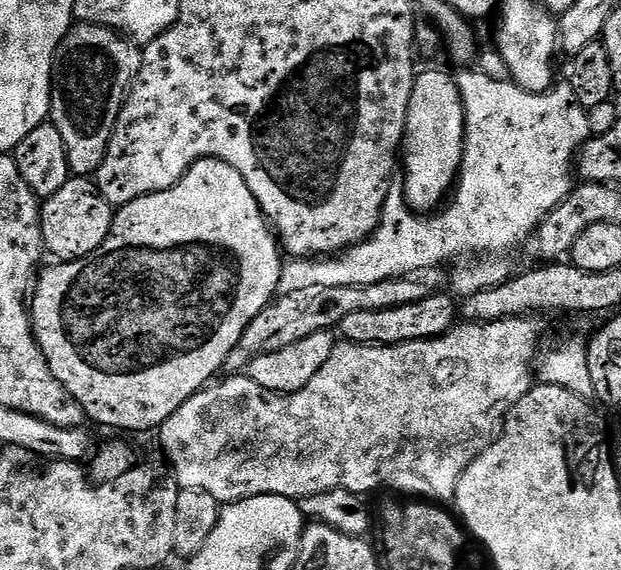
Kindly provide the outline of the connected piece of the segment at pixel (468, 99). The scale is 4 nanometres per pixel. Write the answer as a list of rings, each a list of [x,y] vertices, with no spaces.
[[[462,69],[462,74],[455,78],[465,113],[465,147],[461,156],[461,172],[457,175],[451,201],[426,216],[409,207],[404,185],[390,185],[389,195],[381,209],[381,224],[374,234],[370,234],[359,245],[350,246],[332,260],[286,261],[281,268],[280,289],[284,293],[303,292],[305,288],[379,284],[379,280],[395,280],[411,272],[445,268],[448,262],[461,261],[469,263],[459,267],[453,278],[451,274],[454,295],[468,296],[510,278],[511,269],[504,254],[511,253],[516,246],[517,249],[524,247],[537,231],[537,225],[569,195],[575,185],[575,159],[591,137],[588,113],[580,106],[568,84],[557,84],[542,94],[536,94],[525,91],[512,80],[492,78],[489,74],[480,74],[471,69]]]

